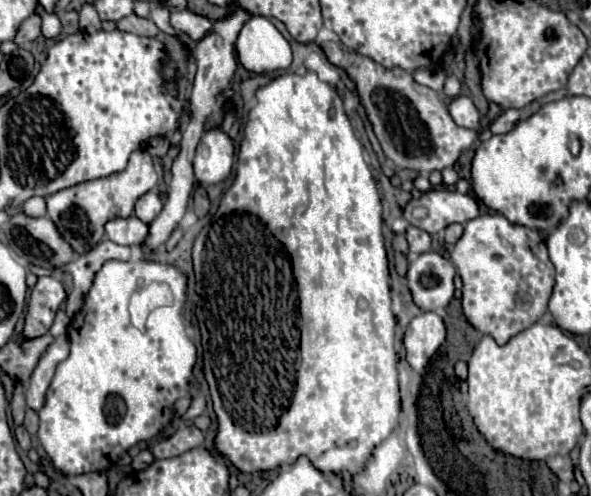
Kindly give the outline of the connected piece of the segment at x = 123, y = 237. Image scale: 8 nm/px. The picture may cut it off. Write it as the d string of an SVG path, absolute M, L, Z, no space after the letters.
M130 215L128 219L114 219L106 223L106 237L118 245L142 245L146 249L146 235L150 233L148 223L142 223L136 215Z

